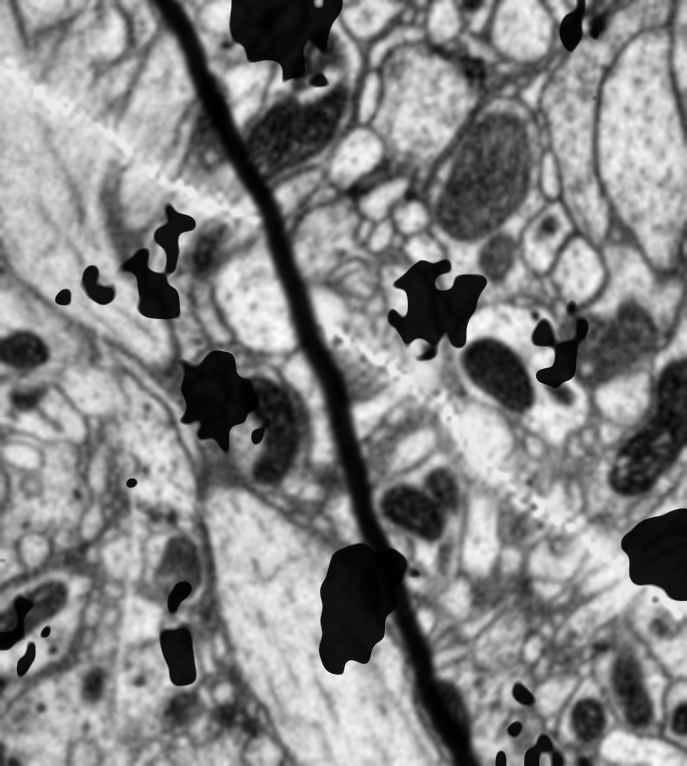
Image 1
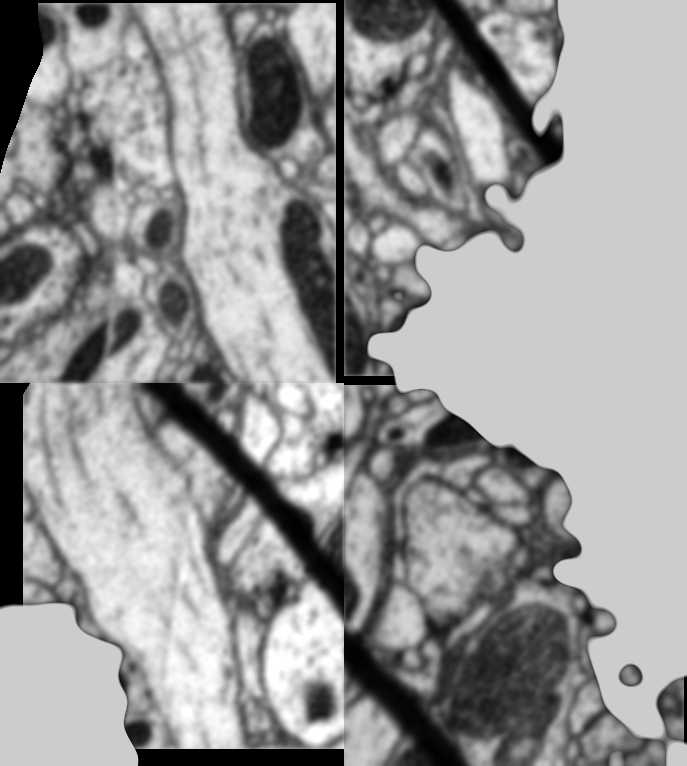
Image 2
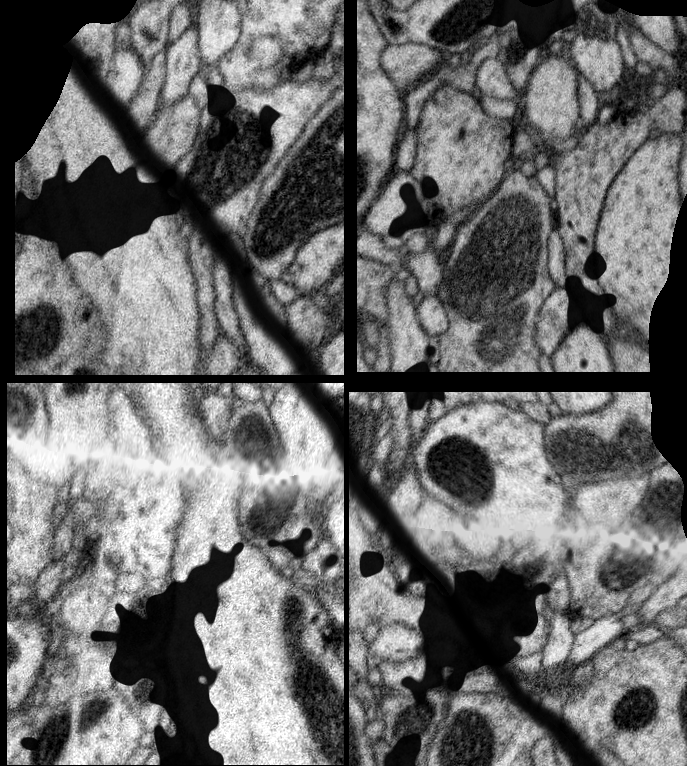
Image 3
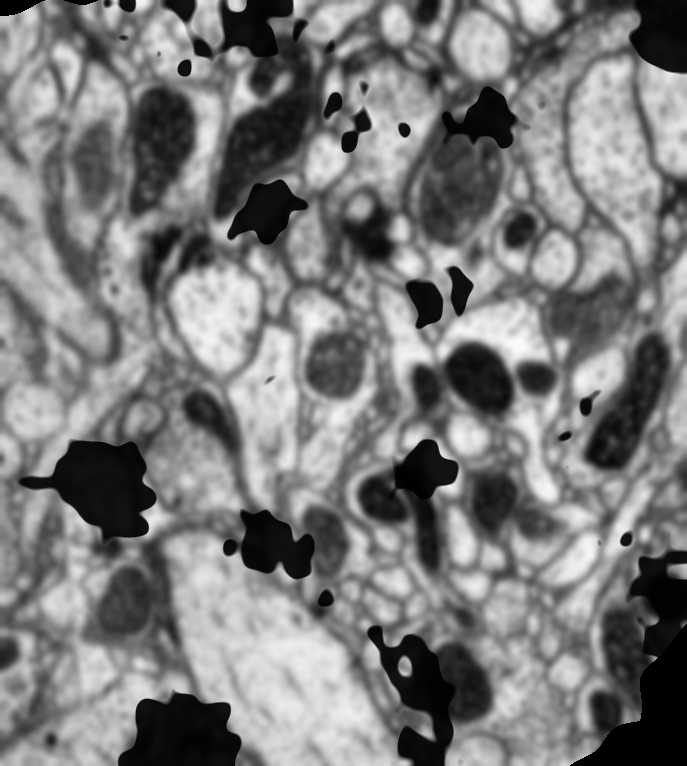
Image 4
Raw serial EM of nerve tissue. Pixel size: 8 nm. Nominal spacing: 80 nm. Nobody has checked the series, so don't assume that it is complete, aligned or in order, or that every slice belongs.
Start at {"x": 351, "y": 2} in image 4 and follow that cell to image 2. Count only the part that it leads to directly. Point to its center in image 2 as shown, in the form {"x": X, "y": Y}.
{"x": 383, "y": 462}

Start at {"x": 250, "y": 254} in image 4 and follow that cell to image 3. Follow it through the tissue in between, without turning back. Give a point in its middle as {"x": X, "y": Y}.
{"x": 306, "y": 324}

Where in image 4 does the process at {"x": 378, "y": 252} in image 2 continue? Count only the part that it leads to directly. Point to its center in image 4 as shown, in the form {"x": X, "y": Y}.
{"x": 397, "y": 581}

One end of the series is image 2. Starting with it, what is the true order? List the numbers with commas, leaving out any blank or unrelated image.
2, 3, 1, 4

